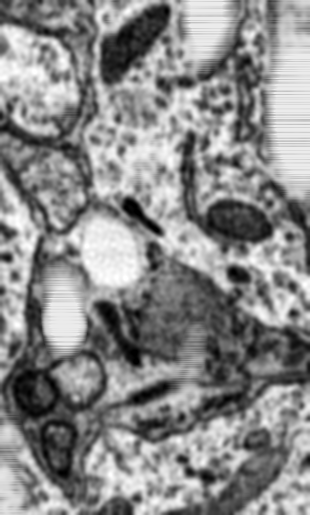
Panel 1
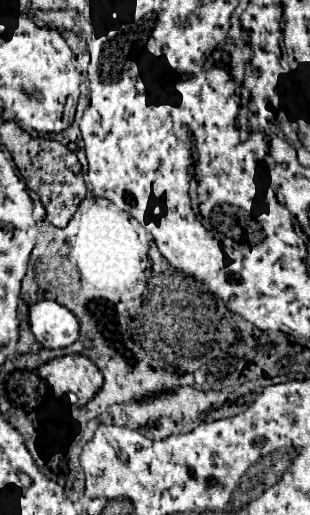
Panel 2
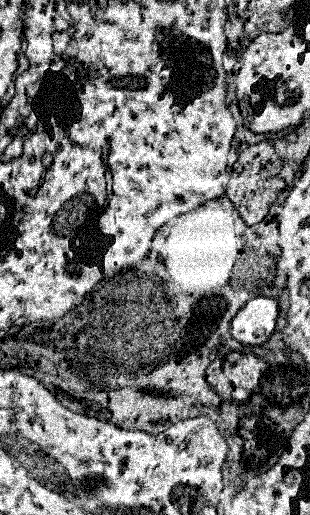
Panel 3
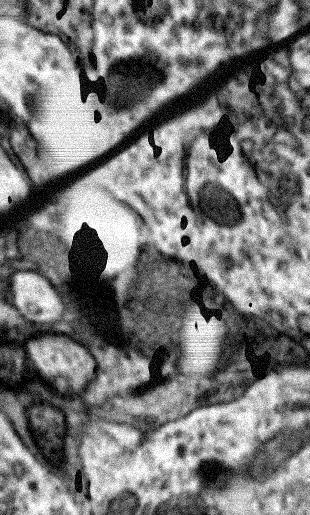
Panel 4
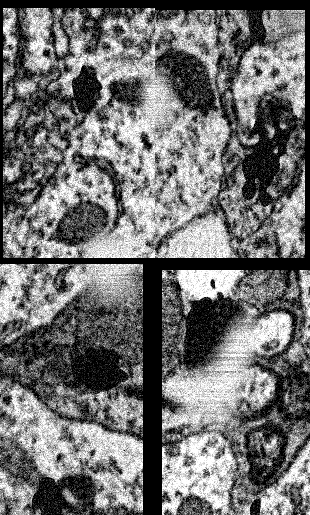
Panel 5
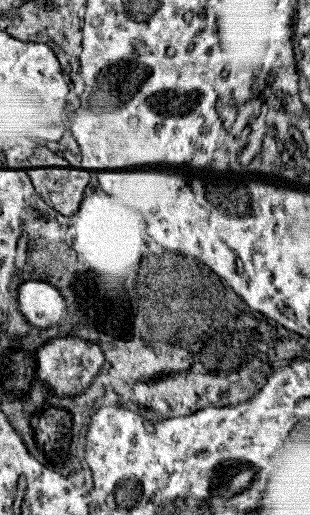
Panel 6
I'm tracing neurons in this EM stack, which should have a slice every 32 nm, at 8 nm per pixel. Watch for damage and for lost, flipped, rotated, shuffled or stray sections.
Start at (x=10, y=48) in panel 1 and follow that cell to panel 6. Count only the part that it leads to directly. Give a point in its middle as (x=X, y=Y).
(x=24, y=81)

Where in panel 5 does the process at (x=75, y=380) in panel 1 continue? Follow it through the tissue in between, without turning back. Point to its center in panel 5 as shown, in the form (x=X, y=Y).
(x=246, y=390)

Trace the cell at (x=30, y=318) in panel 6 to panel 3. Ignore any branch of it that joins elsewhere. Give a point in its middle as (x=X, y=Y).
(x=252, y=326)

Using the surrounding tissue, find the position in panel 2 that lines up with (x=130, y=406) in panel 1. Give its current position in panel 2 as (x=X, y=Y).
(x=131, y=409)

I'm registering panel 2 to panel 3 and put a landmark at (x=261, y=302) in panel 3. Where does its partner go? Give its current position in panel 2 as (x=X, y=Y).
(x=44, y=304)

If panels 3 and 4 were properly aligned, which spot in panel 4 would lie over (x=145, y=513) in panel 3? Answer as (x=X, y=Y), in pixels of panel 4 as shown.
(x=162, y=511)

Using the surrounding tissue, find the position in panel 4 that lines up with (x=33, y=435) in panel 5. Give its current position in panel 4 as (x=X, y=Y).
(x=257, y=422)

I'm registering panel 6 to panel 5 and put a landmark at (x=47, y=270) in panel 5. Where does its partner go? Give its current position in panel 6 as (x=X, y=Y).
(x=250, y=252)

